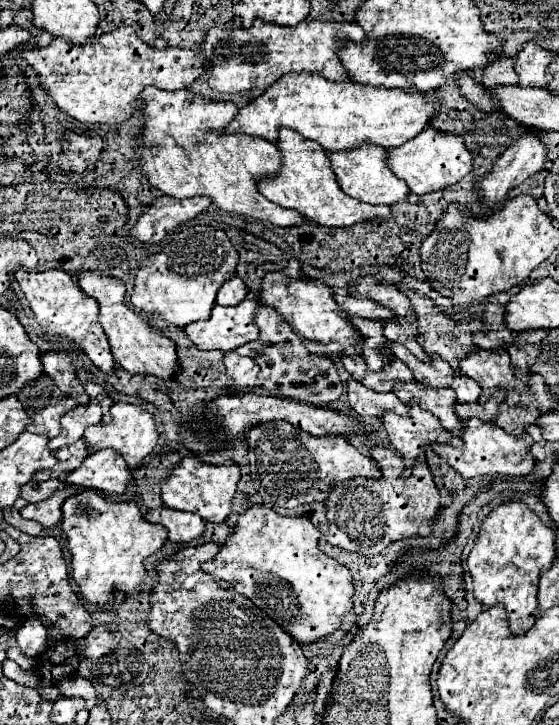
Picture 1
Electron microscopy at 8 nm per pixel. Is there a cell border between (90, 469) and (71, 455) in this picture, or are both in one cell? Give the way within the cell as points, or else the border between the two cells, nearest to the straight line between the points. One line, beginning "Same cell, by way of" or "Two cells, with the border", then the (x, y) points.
Two cells, with the border (64, 481), (65, 476), (67, 476), (69, 472), (75, 471), (76, 469), (80, 468), (80, 465), (82, 465), (84, 459), (87, 458), (89, 452)

